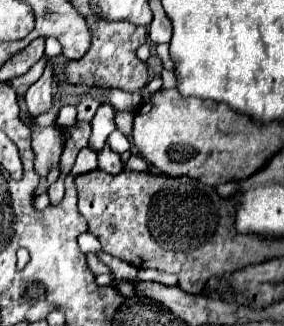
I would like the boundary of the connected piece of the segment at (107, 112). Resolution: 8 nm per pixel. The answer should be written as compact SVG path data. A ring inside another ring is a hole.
M101 105L101 107L97 109L93 121L91 121L93 133L91 133L91 137L89 137L89 147L91 147L93 151L97 151L97 153L103 149L109 133L115 131L113 115L115 115L115 111L113 111L111 105Z

